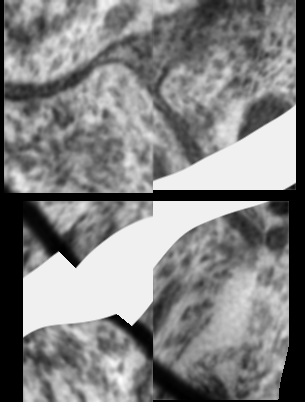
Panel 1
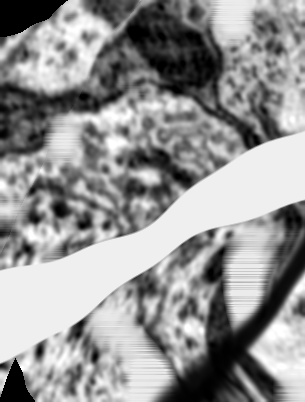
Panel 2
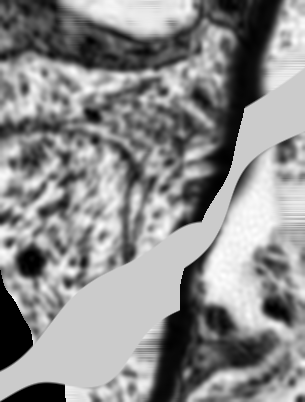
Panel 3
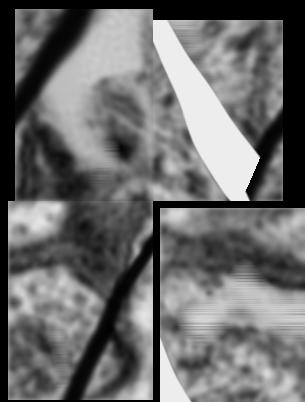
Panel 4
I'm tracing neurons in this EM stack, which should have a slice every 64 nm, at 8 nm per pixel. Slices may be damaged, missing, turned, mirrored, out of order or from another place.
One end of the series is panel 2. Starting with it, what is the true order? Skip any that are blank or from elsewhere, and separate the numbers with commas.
2, 3, 4, 1

